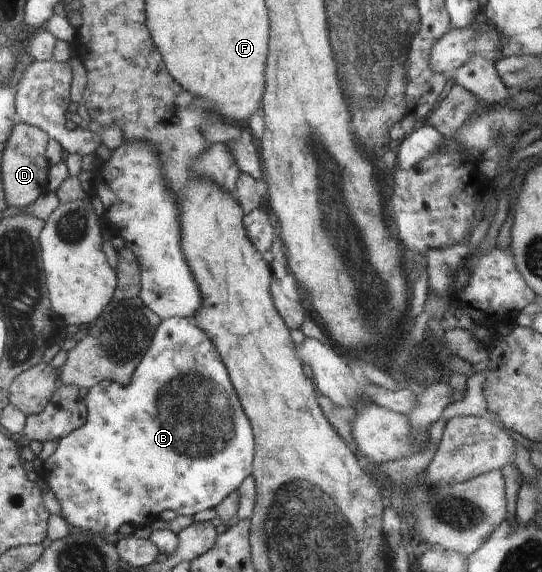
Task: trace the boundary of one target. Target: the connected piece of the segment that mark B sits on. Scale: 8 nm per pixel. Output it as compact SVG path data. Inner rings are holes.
M173 317L161 320L152 344L146 347L145 354L136 366L130 381L124 385L112 380L98 382L93 389L90 389L86 396L86 406L89 407L89 421L81 429L74 430L73 433L58 440L58 448L44 462L38 463L40 478L48 484L49 490L55 495L60 504L60 516L70 524L72 531L88 532L88 534L116 534L122 524L130 524L132 529L145 527L146 522L152 520L152 516L162 514L164 510L173 510L179 515L193 516L198 512L214 509L221 505L223 501L234 490L240 488L240 484L250 476L252 472L252 456L254 456L254 438L252 438L252 428L242 412L242 406L238 402L238 396L230 384L228 372L214 348L214 344L208 340L208 336L198 328L196 324L186 318Z

